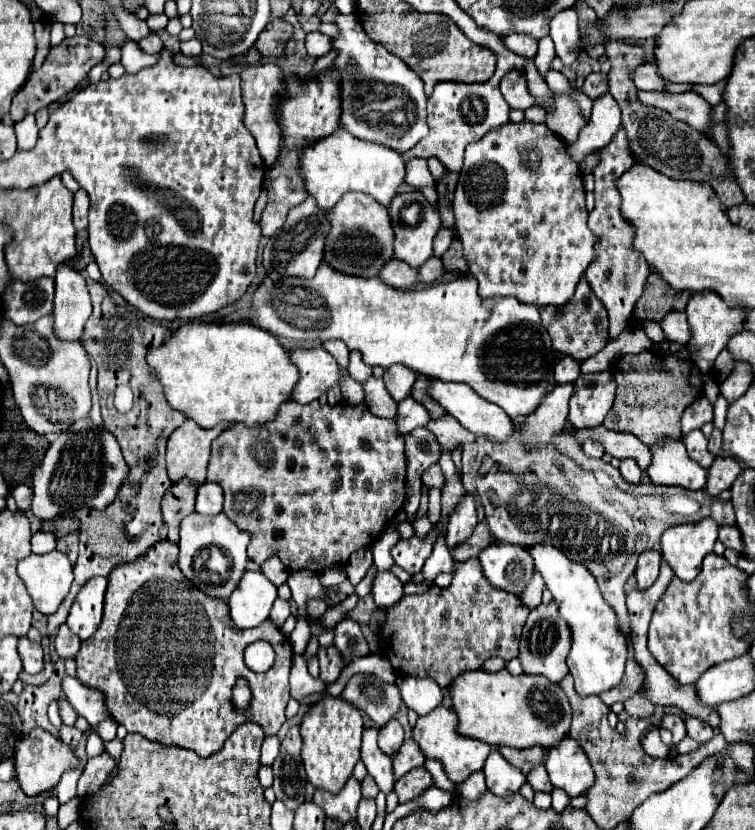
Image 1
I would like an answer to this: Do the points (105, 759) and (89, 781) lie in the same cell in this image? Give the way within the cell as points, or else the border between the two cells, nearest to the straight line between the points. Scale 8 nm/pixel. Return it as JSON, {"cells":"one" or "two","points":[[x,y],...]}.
{"cells":"one","points":[[92,771]]}

